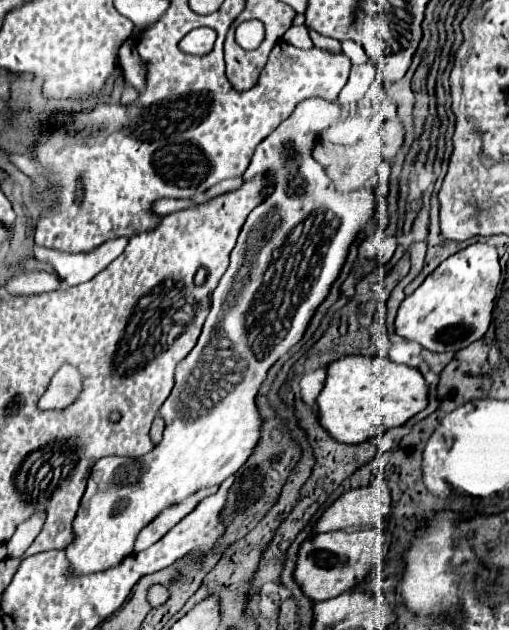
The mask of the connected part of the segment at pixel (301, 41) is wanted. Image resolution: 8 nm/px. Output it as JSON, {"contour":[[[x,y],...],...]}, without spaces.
{"contour":[[[291,26],[282,39],[288,44],[292,44],[292,46],[304,46],[306,50],[312,48],[312,40],[308,36],[308,28],[306,26]]]}

